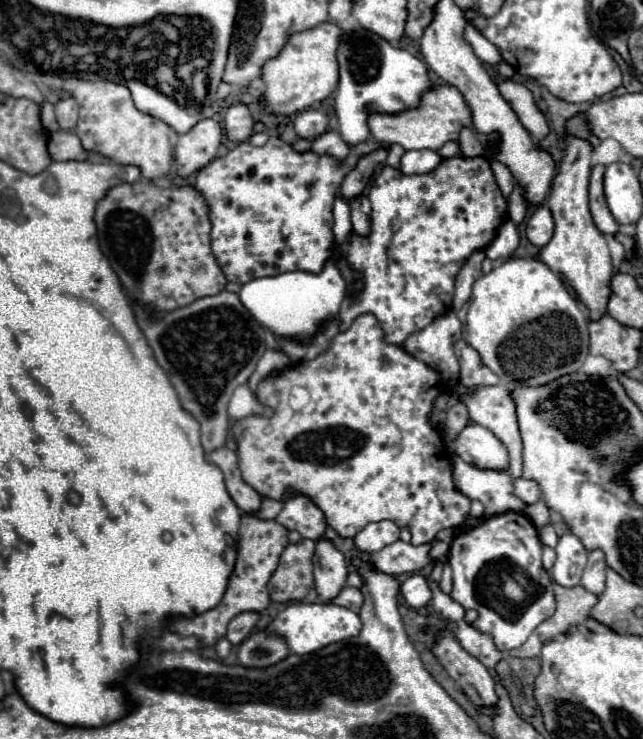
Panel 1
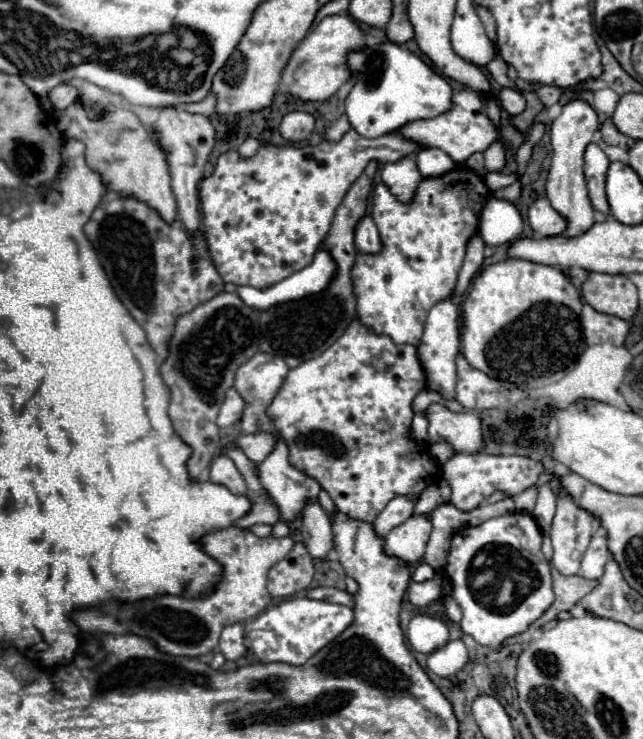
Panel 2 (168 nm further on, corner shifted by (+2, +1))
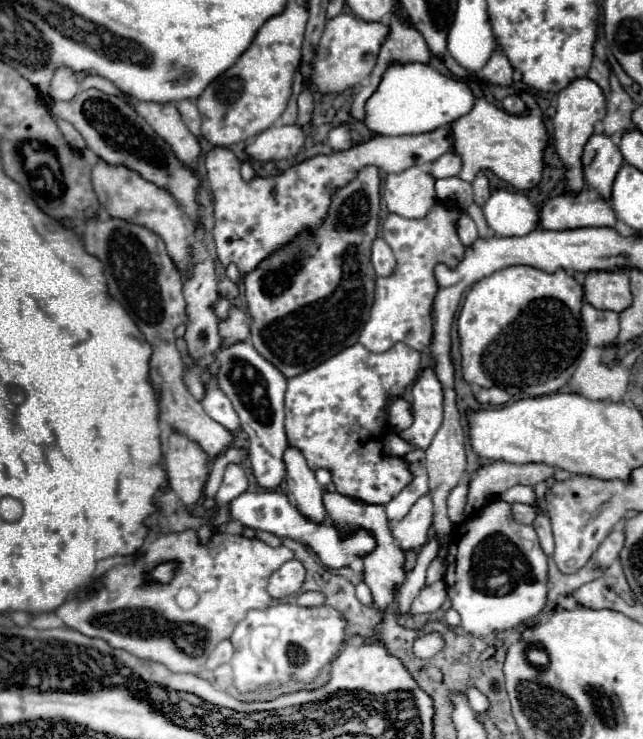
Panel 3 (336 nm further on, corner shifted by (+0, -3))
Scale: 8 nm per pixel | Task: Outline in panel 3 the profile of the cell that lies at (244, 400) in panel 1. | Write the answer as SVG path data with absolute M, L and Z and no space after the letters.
M210 389L206 393L206 397L202 399L202 407L214 421L224 425L226 429L230 429L230 431L240 429L240 419L236 415L230 399L220 389Z

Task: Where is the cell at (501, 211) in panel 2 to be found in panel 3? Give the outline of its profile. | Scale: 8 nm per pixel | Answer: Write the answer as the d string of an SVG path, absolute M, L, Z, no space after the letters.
M494 191L484 205L484 217L496 235L528 235L538 225L536 207L524 193Z

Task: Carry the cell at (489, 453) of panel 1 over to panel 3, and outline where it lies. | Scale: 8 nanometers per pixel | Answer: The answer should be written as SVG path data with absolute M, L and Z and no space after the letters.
M426 367L420 371L418 379L412 383L412 395L414 395L414 423L400 431L400 439L406 443L426 449L430 441L434 439L436 431L442 423L442 405L440 405L440 387L436 373L432 367Z

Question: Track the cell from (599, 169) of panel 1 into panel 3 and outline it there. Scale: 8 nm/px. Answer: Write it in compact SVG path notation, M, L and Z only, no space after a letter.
M594 133L584 147L582 167L588 187L598 191L604 199L610 199L612 183L622 165L622 153L608 135Z

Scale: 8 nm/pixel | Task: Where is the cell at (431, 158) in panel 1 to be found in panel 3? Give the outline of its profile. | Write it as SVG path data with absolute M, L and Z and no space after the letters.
M446 153L440 159L436 159L432 163L432 171L430 175L434 179L446 179L446 177L454 177L462 171L462 159L456 153Z

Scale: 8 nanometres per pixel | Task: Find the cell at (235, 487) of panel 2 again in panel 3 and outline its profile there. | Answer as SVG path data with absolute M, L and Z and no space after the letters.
M230 463L230 465L226 467L224 481L222 481L220 491L218 491L218 495L216 495L216 501L218 501L220 505L228 505L232 499L236 499L238 495L242 495L246 489L248 489L246 473L242 471L240 465Z

